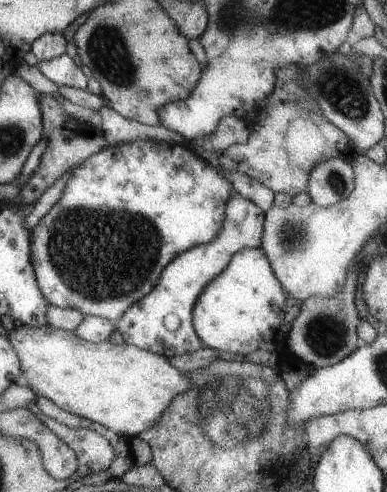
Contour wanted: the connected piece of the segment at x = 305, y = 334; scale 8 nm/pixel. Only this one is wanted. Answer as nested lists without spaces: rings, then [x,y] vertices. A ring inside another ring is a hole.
[[[360,256],[351,265],[345,287],[337,296],[331,298],[310,296],[300,306],[301,313],[295,318],[286,344],[292,356],[306,362],[310,369],[334,365],[348,357],[359,346],[359,333],[356,333],[356,323],[359,322],[358,311],[354,301],[358,277],[360,277]]]

